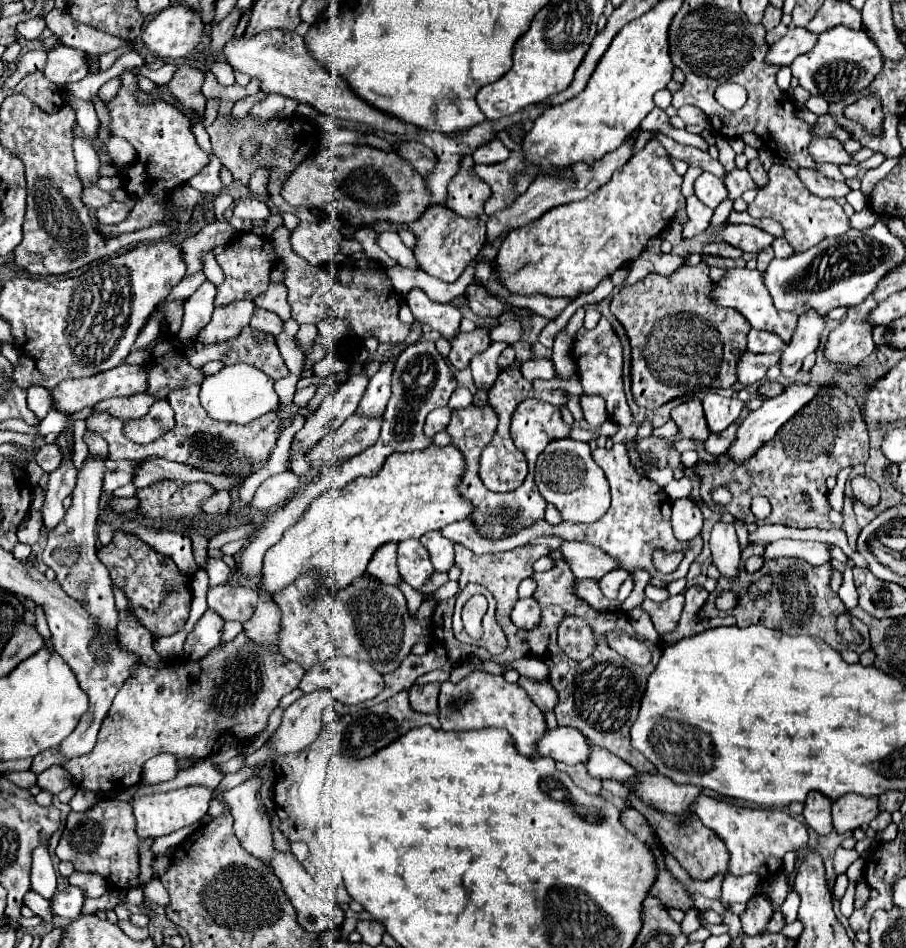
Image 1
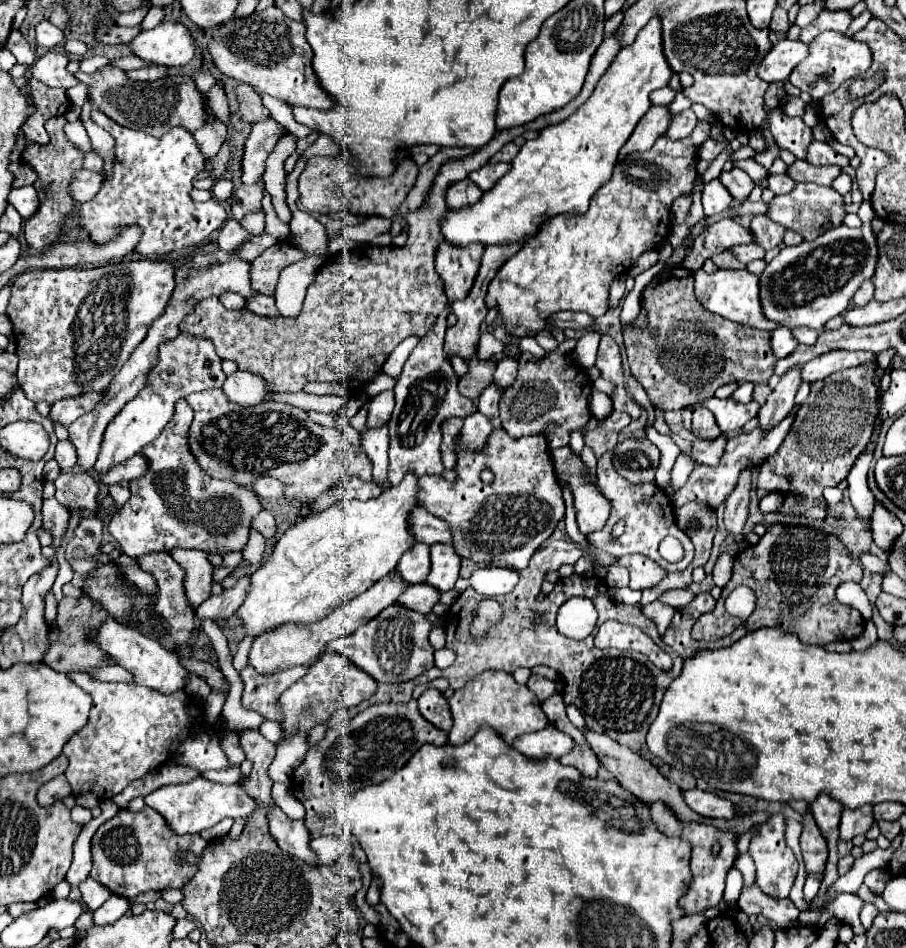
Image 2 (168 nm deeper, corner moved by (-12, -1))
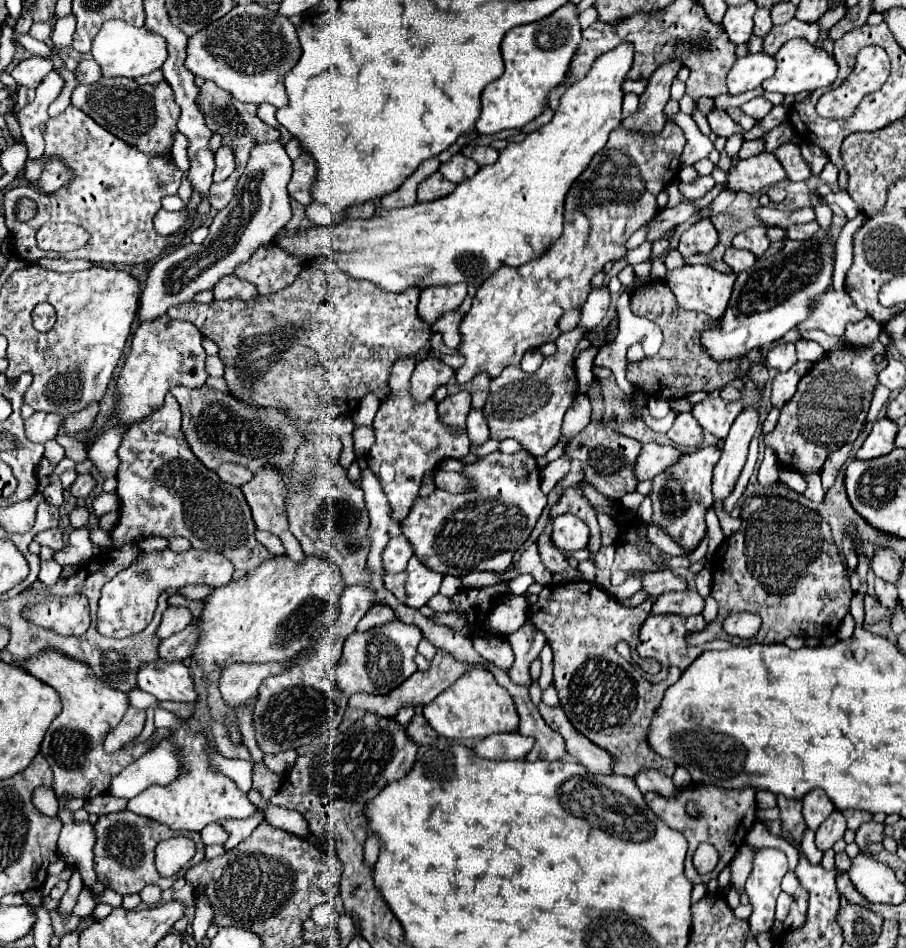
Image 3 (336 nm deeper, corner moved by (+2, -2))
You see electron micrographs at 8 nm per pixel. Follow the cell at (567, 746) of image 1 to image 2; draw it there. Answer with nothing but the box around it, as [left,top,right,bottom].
[512,725,576,759]

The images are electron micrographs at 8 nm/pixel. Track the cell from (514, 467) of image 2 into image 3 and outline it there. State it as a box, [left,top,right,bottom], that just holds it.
[402,450,546,576]

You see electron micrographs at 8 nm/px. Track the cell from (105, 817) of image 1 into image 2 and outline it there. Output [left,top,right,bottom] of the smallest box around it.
[90,807,206,899]

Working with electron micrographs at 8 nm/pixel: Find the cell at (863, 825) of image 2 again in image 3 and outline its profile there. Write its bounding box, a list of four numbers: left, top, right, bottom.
[814,810,846,852]

